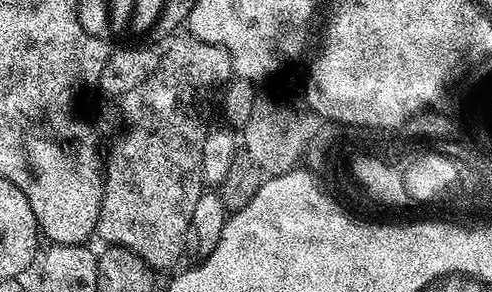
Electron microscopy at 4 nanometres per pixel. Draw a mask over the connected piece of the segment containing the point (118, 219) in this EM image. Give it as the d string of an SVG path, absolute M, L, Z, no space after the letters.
M175 39L173 41L175 44L161 57L156 71L144 82L140 82L136 90L128 90L128 94L120 97L126 129L111 143L115 144L110 148L110 156L108 152L104 160L97 239L106 240L102 242L115 248L132 250L149 268L155 270L172 267L181 258L182 251L184 253L187 251L192 210L204 191L200 162L202 153L200 137L204 128L196 121L186 119L198 112L197 96L204 95L209 88L221 89L228 85L235 75L234 59L228 50L203 40L185 39Z

